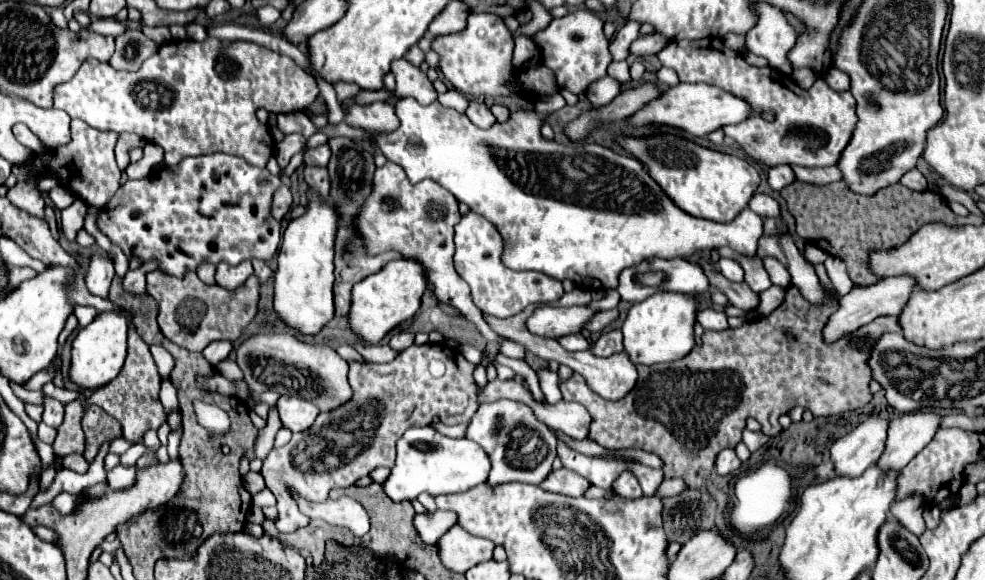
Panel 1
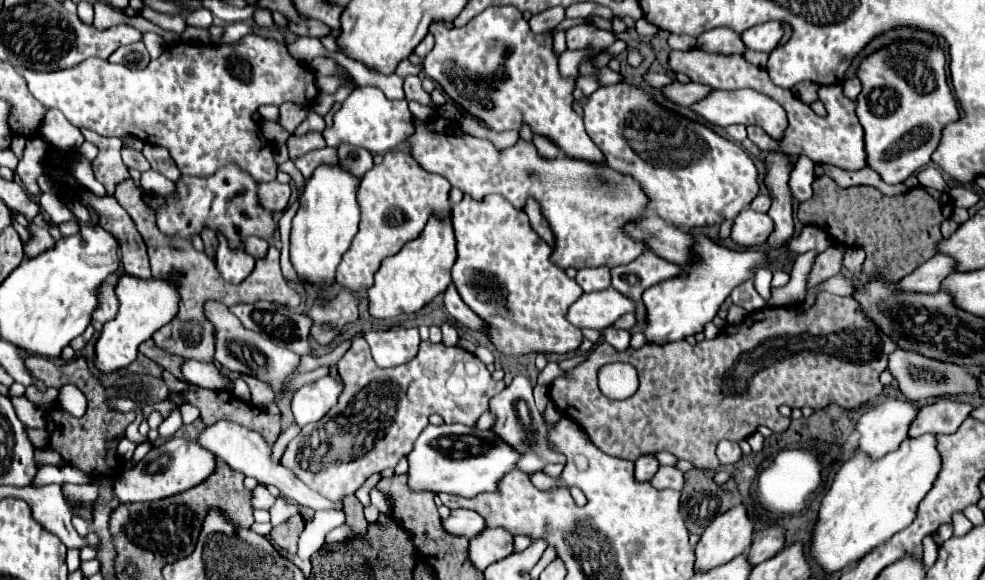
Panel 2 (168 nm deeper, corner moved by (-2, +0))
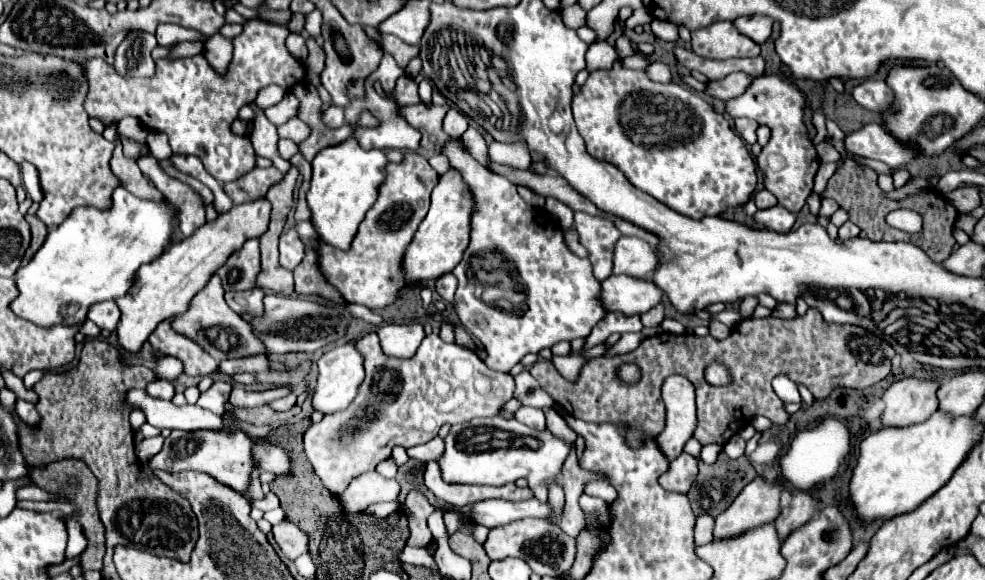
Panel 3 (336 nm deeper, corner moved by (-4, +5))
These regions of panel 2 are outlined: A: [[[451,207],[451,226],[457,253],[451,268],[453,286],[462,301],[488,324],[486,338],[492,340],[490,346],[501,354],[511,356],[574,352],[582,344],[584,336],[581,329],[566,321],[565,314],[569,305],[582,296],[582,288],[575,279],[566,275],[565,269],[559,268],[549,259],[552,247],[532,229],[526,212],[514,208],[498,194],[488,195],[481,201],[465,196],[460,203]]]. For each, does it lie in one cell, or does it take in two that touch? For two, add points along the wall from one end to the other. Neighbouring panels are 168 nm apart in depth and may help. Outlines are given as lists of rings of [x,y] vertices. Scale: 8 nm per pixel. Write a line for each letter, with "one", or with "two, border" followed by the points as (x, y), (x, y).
A: one

